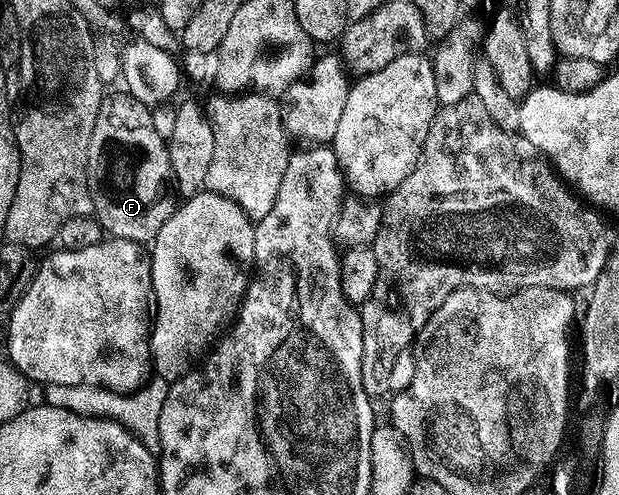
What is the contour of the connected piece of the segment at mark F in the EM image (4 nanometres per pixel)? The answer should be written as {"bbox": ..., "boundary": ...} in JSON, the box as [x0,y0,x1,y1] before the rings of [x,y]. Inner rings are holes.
{"bbox":[87,90,175,244],"boundary":[[[124,90],[106,94],[87,145],[87,189],[102,232],[115,239],[152,244],[175,210],[169,196],[172,177],[169,144],[155,133],[153,111]]]}

